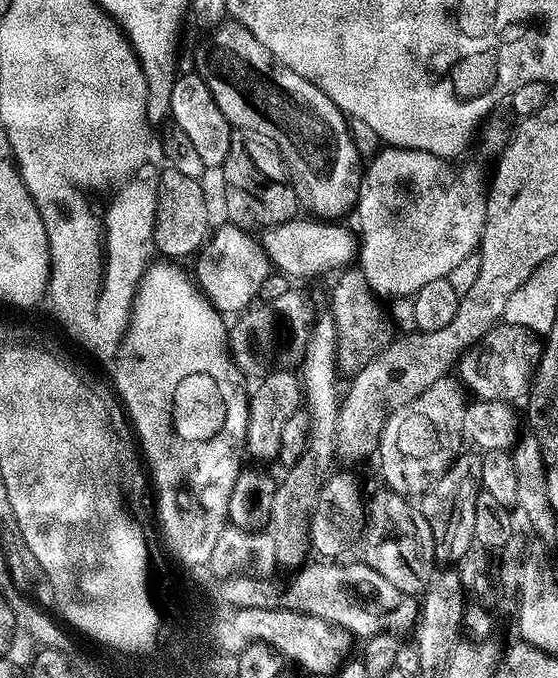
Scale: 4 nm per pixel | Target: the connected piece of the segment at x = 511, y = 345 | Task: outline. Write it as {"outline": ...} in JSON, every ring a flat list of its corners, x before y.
{"outline":[[501,322,495,328,491,328,478,343,466,349,458,361,458,379,461,385,477,400,523,401,532,388,532,379,540,361,541,351,542,340,537,333,528,331,522,325]]}

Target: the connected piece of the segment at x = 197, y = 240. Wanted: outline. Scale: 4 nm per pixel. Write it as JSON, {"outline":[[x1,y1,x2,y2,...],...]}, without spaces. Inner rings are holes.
{"outline":[[165,167,157,175,154,181,154,207,152,210,152,239,151,247,161,252,164,258,180,258,176,256,188,256,199,253,204,247,204,241,208,239,208,204,204,201,204,188,200,180,190,178,186,174,178,174,178,170]]}

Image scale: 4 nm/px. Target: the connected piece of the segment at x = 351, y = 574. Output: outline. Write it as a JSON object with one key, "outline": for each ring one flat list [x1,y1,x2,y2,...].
{"outline":[[308,562,295,573,284,592,283,603,294,612,305,612,307,616,317,616,338,624,356,638,377,636,383,632,404,638,417,627,420,619,420,604,417,597,403,593,393,583,382,578,363,562]]}

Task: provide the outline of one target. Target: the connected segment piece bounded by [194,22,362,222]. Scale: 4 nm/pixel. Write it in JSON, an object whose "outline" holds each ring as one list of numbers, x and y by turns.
{"outline":[[225,22,219,28,212,29,203,39,196,48,194,71,200,75,202,82,206,82,206,86,210,86,210,94,214,94,218,110,222,110,233,129,254,134,274,149,284,164,299,207,308,211,305,213,328,222,344,218,347,212,349,215,360,197,362,179,362,161,354,146,349,117,338,105,330,102,330,98,326,98,326,94,314,86,314,82,306,82,302,74,294,74,294,70,279,64,270,50,266,50,266,46,262,46,262,42,258,42,258,38,246,30,246,26]]}

